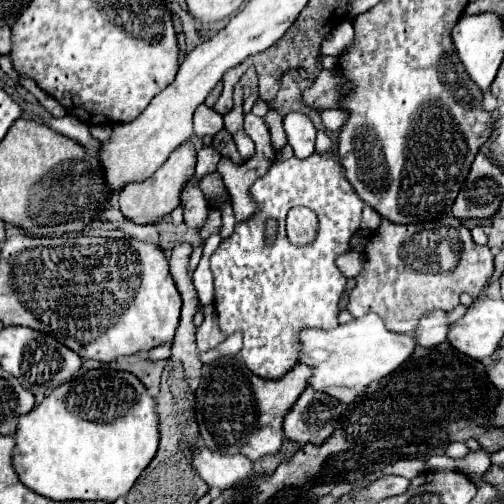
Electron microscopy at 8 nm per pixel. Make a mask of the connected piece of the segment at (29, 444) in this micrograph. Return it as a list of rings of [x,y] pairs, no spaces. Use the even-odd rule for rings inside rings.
[[[88,370],[20,416],[12,466],[18,478],[50,500],[104,500],[126,496],[158,450],[156,402],[130,372]]]

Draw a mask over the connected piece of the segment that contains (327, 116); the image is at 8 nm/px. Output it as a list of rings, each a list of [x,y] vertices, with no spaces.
[[[334,108],[334,110],[324,110],[324,112],[320,114],[324,128],[330,130],[330,132],[338,132],[338,130],[342,128],[342,124],[346,122],[346,116],[348,116],[348,114],[346,114],[344,110],[338,110],[338,108]]]

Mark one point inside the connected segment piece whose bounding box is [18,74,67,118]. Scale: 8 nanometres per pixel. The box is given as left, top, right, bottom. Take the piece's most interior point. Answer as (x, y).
(50, 104)

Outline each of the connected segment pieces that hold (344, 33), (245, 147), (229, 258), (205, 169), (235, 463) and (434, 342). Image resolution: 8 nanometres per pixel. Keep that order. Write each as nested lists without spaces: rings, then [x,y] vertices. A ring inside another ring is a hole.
[[[344,20],[322,42],[320,56],[338,56],[340,52],[344,52],[352,44],[352,40],[354,40],[354,28],[348,20]]]
[[[244,128],[234,136],[234,142],[236,142],[236,148],[238,148],[238,152],[242,154],[244,160],[248,160],[248,158],[254,156],[254,150],[256,150],[256,148],[254,148],[254,142],[252,142],[252,138],[246,134]]]
[[[314,152],[306,160],[290,158],[284,162],[274,162],[268,174],[256,180],[250,188],[250,196],[260,206],[260,212],[250,220],[236,224],[234,234],[228,240],[222,240],[218,250],[210,258],[210,268],[214,274],[214,306],[218,314],[220,330],[230,336],[236,330],[244,334],[244,346],[238,358],[262,378],[280,378],[298,362],[298,332],[302,328],[336,328],[338,326],[338,302],[346,288],[346,276],[336,268],[336,256],[344,254],[350,248],[350,238],[360,228],[360,216],[364,202],[358,198],[350,182],[344,178],[342,166],[338,164],[336,154],[322,156]],[[306,206],[312,208],[318,216],[316,240],[308,246],[294,246],[284,228],[284,220],[290,208]],[[274,218],[278,222],[274,242],[266,242],[266,220]]]
[[[200,148],[198,150],[198,164],[196,164],[198,180],[202,180],[210,172],[216,172],[218,160],[220,160],[220,154],[214,148]]]
[[[198,444],[192,450],[192,468],[210,488],[230,488],[238,480],[244,480],[252,474],[252,462],[246,456],[228,456],[222,452],[212,452],[204,444]]]
[[[428,312],[420,318],[420,324],[414,330],[416,336],[416,344],[418,346],[438,346],[442,342],[446,342],[448,336],[448,326],[444,324],[446,314],[444,312]]]

